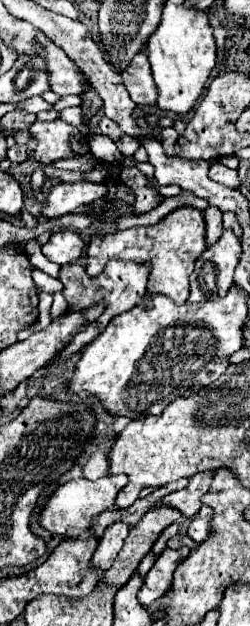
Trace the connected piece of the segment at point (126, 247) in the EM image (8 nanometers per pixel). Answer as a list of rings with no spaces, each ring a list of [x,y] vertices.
[[[180,207],[164,217],[158,225],[152,227],[132,227],[126,231],[118,231],[112,235],[94,235],[88,245],[88,265],[86,271],[92,275],[100,275],[106,261],[122,259],[134,263],[150,263],[150,277],[144,299],[154,295],[166,295],[176,305],[186,303],[188,299],[188,277],[194,271],[196,259],[206,249],[206,223],[202,211],[192,207]]]

